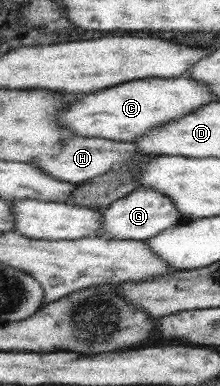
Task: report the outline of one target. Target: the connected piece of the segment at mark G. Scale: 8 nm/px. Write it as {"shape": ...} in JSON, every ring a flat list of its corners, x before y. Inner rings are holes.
{"shape":[[136,187,132,192,112,201,102,213,102,223,98,227,98,237,118,240,137,240,145,242,150,237,165,231,178,222,178,210,173,201,156,192,154,188]]}

